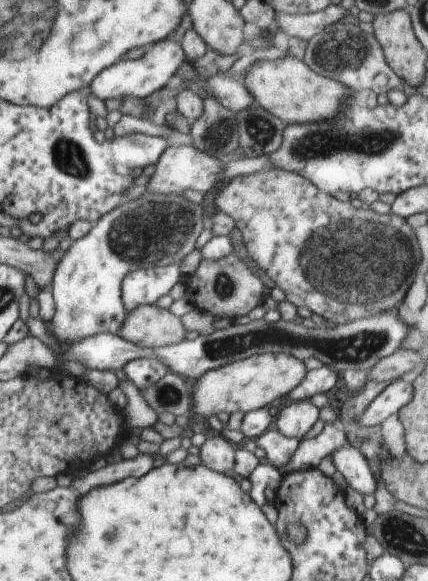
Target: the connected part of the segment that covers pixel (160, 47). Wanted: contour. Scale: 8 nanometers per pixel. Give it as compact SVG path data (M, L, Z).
M173 38L162 39L152 44L151 48L138 59L120 60L110 68L105 68L95 76L94 82L90 83L92 95L102 99L137 97L142 99L150 96L153 92L162 91L171 76L177 74L181 65L185 62L185 52L182 45Z

